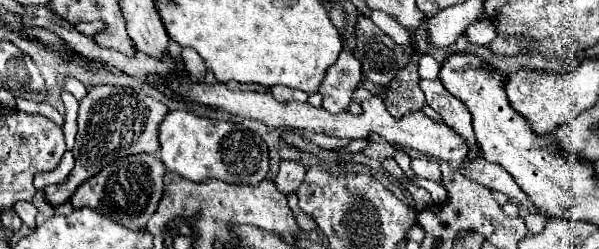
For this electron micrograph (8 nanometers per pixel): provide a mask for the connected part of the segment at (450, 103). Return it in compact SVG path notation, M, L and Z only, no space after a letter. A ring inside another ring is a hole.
M422 78L420 88L426 94L426 104L430 108L434 108L442 116L442 120L448 126L452 126L452 130L458 132L468 142L470 152L464 158L464 164L476 160L480 156L480 146L478 146L474 130L472 130L472 116L470 116L468 108L442 86L440 78L434 78L434 80L424 80Z

